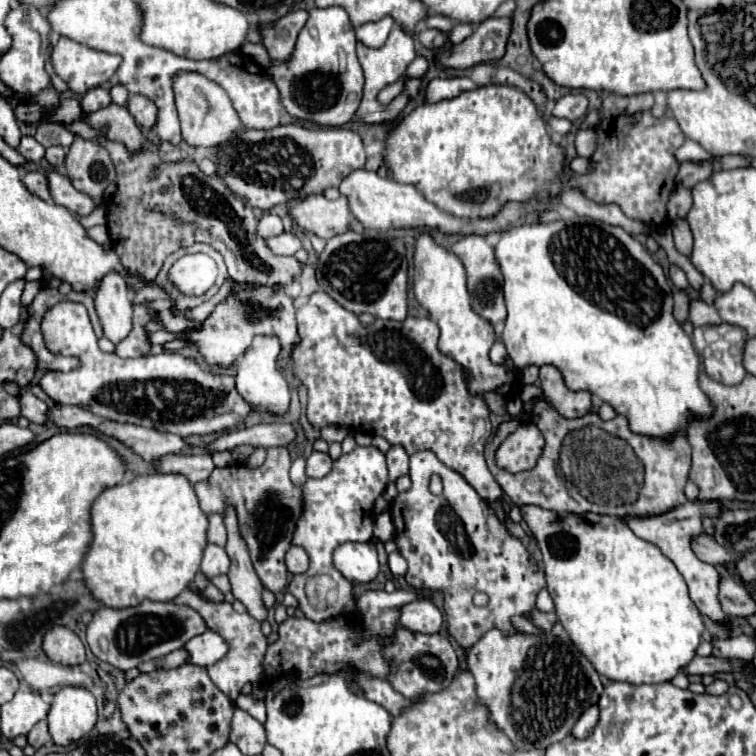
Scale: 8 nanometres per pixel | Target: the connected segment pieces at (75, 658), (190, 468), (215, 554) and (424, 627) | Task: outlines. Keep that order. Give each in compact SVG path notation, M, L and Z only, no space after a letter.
M62 625L52 627L42 641L42 649L52 663L58 665L80 665L84 663L84 645L74 631Z
M208 453L202 455L168 455L156 463L158 471L164 473L182 473L192 483L208 481L208 477L214 471L212 457Z
M208 545L208 547L204 549L204 557L202 557L202 573L204 573L208 579L226 573L228 567L230 567L230 559L228 559L224 547Z
M416 599L400 607L400 617L396 625L412 633L438 633L442 627L442 613L434 603Z

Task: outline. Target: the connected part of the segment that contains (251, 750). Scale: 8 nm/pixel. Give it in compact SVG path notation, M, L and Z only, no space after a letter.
M236 707L232 717L232 733L230 741L244 753L244 755L260 755L266 745L266 731L264 725L258 723L250 713Z

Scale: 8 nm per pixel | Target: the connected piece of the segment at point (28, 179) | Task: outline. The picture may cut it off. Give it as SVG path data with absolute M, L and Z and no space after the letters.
M30 171L30 173L26 173L26 175L22 177L22 181L24 181L24 185L28 187L28 191L30 191L30 193L38 195L38 197L40 197L40 199L44 199L44 201L48 201L48 199L50 199L48 179L46 179L46 175L44 175L44 173L40 173L40 171Z

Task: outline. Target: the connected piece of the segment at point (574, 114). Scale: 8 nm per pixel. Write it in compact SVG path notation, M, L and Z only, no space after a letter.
M570 93L570 95L564 95L556 101L552 115L564 117L574 123L586 115L586 107L588 107L588 99L582 93Z

